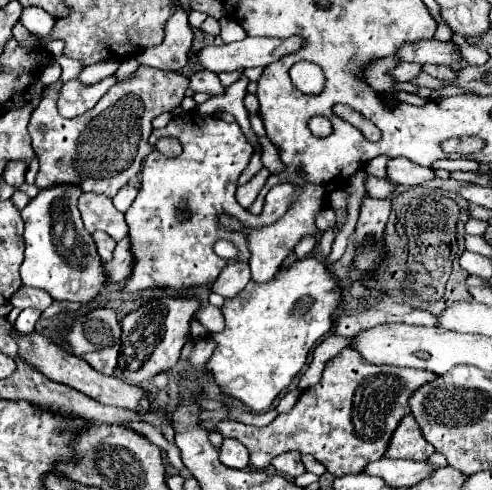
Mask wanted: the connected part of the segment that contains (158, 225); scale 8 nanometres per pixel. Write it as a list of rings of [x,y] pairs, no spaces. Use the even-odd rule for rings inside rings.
[[[192,110],[180,118],[172,118],[172,122],[166,128],[152,130],[148,142],[154,150],[148,154],[142,168],[140,194],[126,212],[126,222],[130,226],[128,236],[132,242],[132,254],[136,256],[134,272],[124,286],[126,292],[160,288],[172,296],[180,296],[186,294],[188,288],[192,286],[214,282],[220,270],[228,264],[228,260],[220,258],[214,252],[216,240],[224,238],[236,244],[238,248],[236,260],[250,258],[248,242],[244,240],[244,236],[238,232],[220,230],[216,218],[220,214],[230,214],[238,218],[244,226],[258,228],[264,224],[272,224],[274,218],[282,216],[282,212],[300,194],[298,186],[286,182],[271,188],[266,195],[260,216],[244,212],[244,208],[238,206],[236,202],[238,178],[244,172],[244,168],[250,164],[254,146],[242,134],[236,122],[230,124],[216,116],[206,116]],[[166,136],[174,136],[182,142],[184,152],[178,158],[166,158],[162,152],[156,150],[156,142]],[[184,204],[192,214],[188,222],[180,222],[176,216],[176,210]]]

